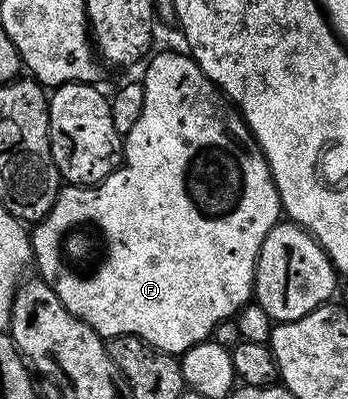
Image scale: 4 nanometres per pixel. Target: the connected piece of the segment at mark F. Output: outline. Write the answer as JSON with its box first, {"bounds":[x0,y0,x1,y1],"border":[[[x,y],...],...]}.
{"bounds":[32,50,280,356],"border":[[[162,50],[154,59],[145,63],[146,75],[140,78],[144,88],[144,108],[140,120],[136,120],[132,132],[124,135],[124,161],[118,169],[96,186],[63,185],[58,192],[56,204],[32,230],[32,262],[42,281],[48,283],[52,292],[60,296],[60,304],[72,312],[84,324],[88,324],[103,339],[109,340],[121,334],[143,338],[165,354],[181,356],[188,348],[207,341],[221,321],[233,319],[238,311],[251,301],[254,293],[254,269],[258,253],[264,244],[264,236],[280,220],[278,189],[266,157],[258,147],[253,132],[246,126],[241,114],[228,101],[225,94],[202,71],[189,53],[177,54],[174,50]]]}

